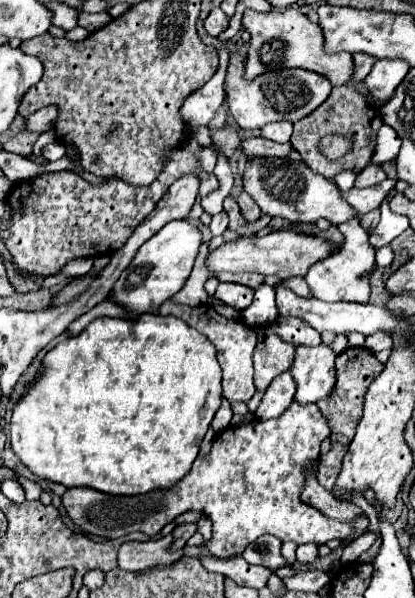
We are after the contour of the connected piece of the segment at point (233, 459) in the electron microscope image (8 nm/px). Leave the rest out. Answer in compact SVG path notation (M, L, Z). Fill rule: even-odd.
M291 404L279 418L266 421L254 420L254 424L241 424L237 428L227 428L221 434L217 434L211 452L205 458L197 458L193 462L191 472L175 484L171 490L155 490L143 496L109 496L91 488L69 488L61 496L61 504L67 512L67 516L85 532L101 538L121 538L129 532L143 532L147 536L157 536L163 526L173 522L179 514L187 510L203 512L213 522L213 534L211 540L205 544L209 554L219 558L231 558L243 554L243 550L255 542L255 538L263 534L277 536L281 542L295 542L295 544L327 544L329 540L337 538L349 538L351 534L363 534L369 526L367 516L357 518L353 524L343 522L331 522L329 518L323 518L323 514L299 500L299 490L305 482L307 468L317 470L317 458L319 458L319 444L329 436L327 420L319 414L317 406L295 406Z

